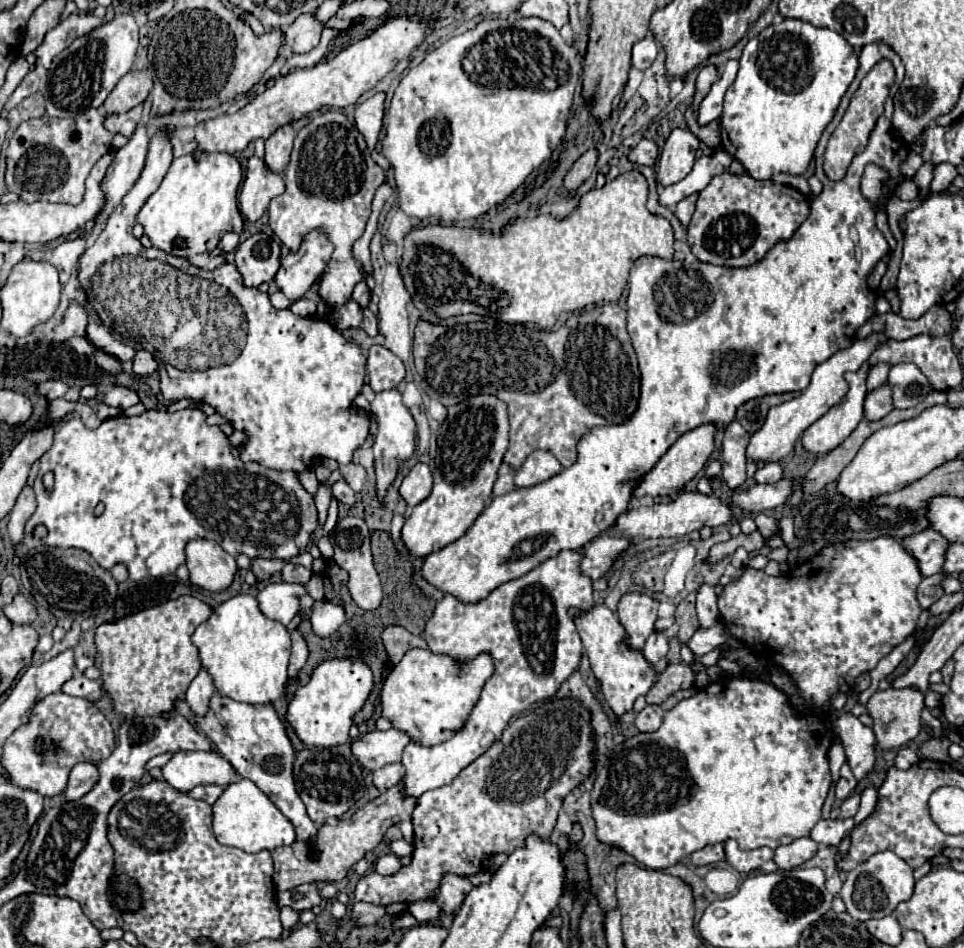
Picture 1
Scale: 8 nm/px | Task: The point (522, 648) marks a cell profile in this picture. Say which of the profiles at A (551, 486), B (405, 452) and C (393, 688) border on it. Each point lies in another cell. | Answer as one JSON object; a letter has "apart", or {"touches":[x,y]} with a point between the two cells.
{"A":{"touches":[510,580]},"B":"apart","C":{"touches":[473,705]}}

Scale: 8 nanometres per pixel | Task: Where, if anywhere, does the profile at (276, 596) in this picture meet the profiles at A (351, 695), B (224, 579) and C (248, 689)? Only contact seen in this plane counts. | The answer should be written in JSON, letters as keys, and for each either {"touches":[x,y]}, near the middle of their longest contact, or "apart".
{"A":"apart","B":"apart","C":{"touches":[264,614]}}

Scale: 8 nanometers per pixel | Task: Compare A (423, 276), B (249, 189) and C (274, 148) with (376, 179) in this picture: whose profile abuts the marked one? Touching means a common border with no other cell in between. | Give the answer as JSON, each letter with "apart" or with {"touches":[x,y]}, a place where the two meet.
{"A":"apart","B":{"touches":[279,195]},"C":{"touches":[291,153]}}

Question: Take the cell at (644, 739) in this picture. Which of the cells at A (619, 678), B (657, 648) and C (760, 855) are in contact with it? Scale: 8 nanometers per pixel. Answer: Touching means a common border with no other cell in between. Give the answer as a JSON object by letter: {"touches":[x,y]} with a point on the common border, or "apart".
{"A":"apart","B":"apart","C":{"touches":[747,849]}}

